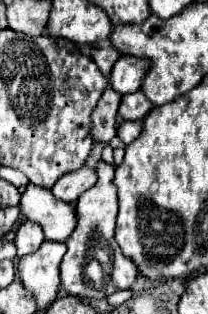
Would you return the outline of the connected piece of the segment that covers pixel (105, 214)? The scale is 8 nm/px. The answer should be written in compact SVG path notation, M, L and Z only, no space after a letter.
M99 160L97 182L77 198L77 226L65 240L67 254L61 262L61 288L77 298L107 298L117 290L127 290L139 278L139 268L131 258L121 254L115 242L115 218L117 218L117 194L111 184L113 166Z

